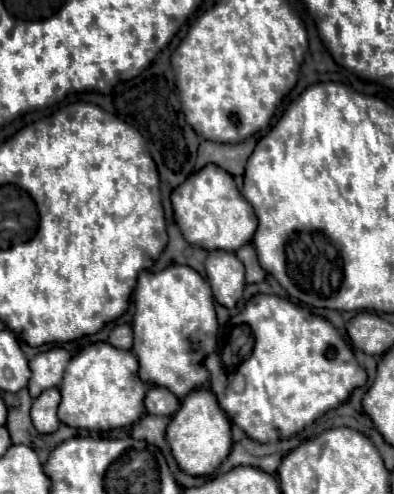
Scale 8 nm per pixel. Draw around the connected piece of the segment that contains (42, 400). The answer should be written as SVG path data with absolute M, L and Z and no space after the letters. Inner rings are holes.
M50 388L50 390L44 390L34 402L32 402L32 422L34 422L34 428L40 432L40 434L50 434L54 432L58 426L60 426L60 420L56 416L56 410L58 410L58 404L60 404L60 392L58 388Z

